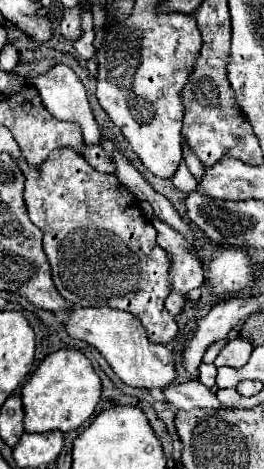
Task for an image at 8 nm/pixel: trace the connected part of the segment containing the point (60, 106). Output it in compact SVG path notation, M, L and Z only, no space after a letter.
M57 64L53 70L49 70L49 74L43 74L41 78L33 78L31 84L37 86L45 108L55 118L73 120L81 124L87 146L101 144L101 130L93 120L85 96L85 86L69 66Z

